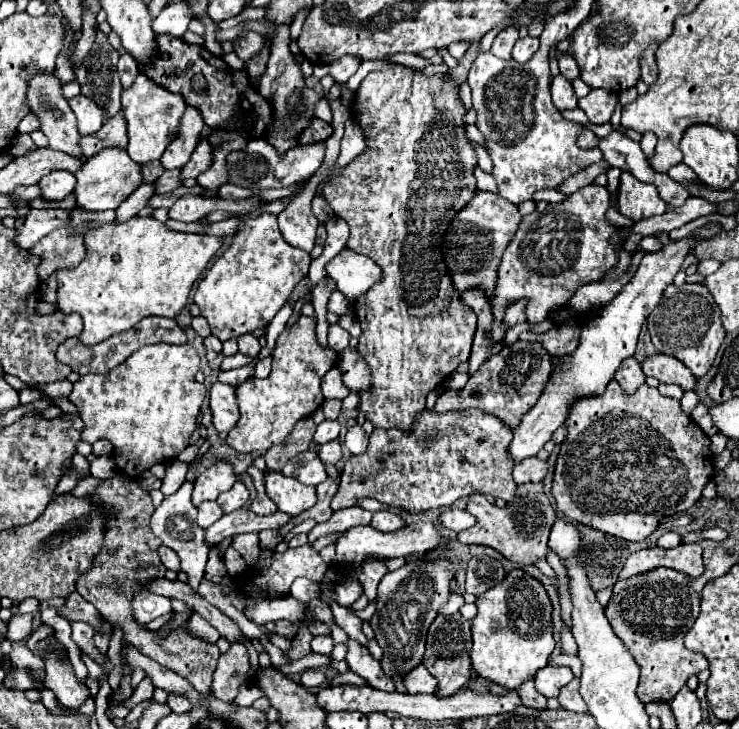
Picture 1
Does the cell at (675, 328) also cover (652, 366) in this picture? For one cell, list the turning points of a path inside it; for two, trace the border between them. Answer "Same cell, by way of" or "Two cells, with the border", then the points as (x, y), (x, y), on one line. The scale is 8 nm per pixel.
Two cells, with the border (657, 354), (671, 355), (679, 359), (682, 363), (686, 364), (692, 375), (695, 375), (697, 378)

